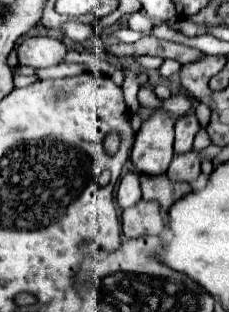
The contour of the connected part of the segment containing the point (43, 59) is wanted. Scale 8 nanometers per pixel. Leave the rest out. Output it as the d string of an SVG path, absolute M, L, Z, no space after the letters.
M30 36L22 40L22 44L18 44L16 52L20 64L34 68L48 68L62 62L66 46L50 36Z

